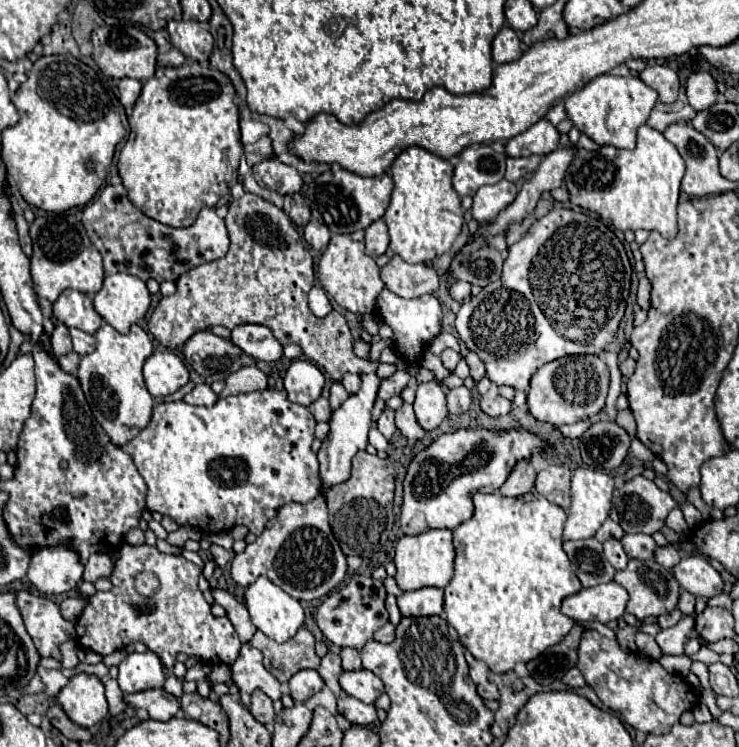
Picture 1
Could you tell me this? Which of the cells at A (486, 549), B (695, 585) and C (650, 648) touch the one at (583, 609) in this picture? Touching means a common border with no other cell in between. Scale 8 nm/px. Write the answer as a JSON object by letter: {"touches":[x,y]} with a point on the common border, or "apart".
{"A":{"touches":[561,603]},"B":"apart","C":"apart"}

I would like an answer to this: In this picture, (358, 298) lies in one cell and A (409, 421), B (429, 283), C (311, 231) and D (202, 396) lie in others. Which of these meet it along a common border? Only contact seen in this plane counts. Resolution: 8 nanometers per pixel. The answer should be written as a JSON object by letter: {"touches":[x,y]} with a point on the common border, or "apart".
{"A":"apart","B":{"touches":[381,278]},"C":{"touches":[327,243]},"D":"apart"}

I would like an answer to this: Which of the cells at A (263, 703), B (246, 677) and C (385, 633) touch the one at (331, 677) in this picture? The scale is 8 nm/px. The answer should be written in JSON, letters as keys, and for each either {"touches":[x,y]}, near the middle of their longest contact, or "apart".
{"A":"apart","B":"apart","C":"apart"}

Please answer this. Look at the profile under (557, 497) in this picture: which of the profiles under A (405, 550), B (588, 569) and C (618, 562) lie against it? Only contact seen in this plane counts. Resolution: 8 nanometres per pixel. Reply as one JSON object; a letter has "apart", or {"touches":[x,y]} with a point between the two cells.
{"A":"apart","B":"apart","C":"apart"}

